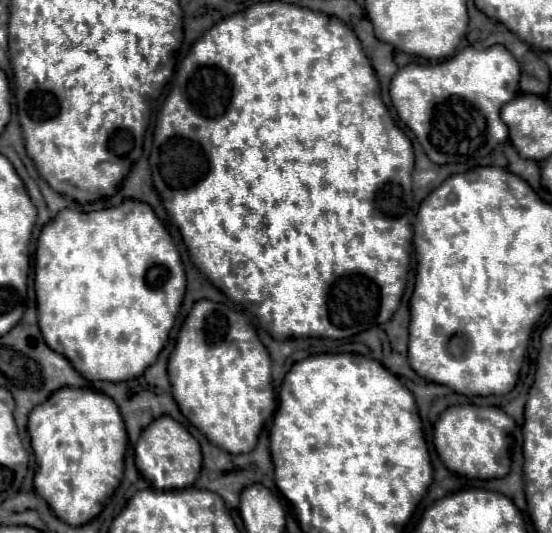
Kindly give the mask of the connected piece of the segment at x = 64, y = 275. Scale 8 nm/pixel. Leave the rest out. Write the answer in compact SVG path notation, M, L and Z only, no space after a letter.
M125 199L117 207L101 209L101 211L75 211L75 209L61 209L53 221L49 221L39 239L37 239L37 253L35 253L35 293L37 293L37 317L39 317L39 329L43 333L45 343L55 351L61 353L65 359L71 361L71 365L89 381L127 381L139 377L149 365L155 363L159 351L163 349L169 331L175 323L175 315L181 307L183 295L185 295L185 271L177 253L177 247L173 245L171 235L163 227L163 223L155 217L153 209L147 203Z

